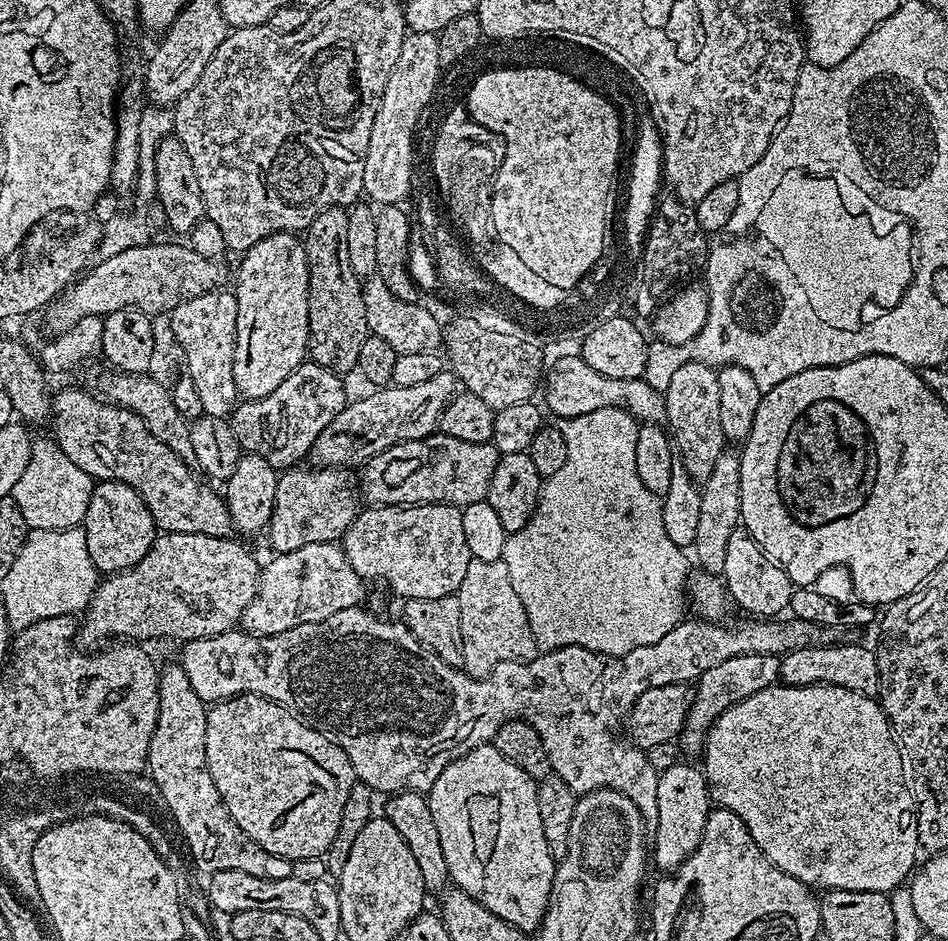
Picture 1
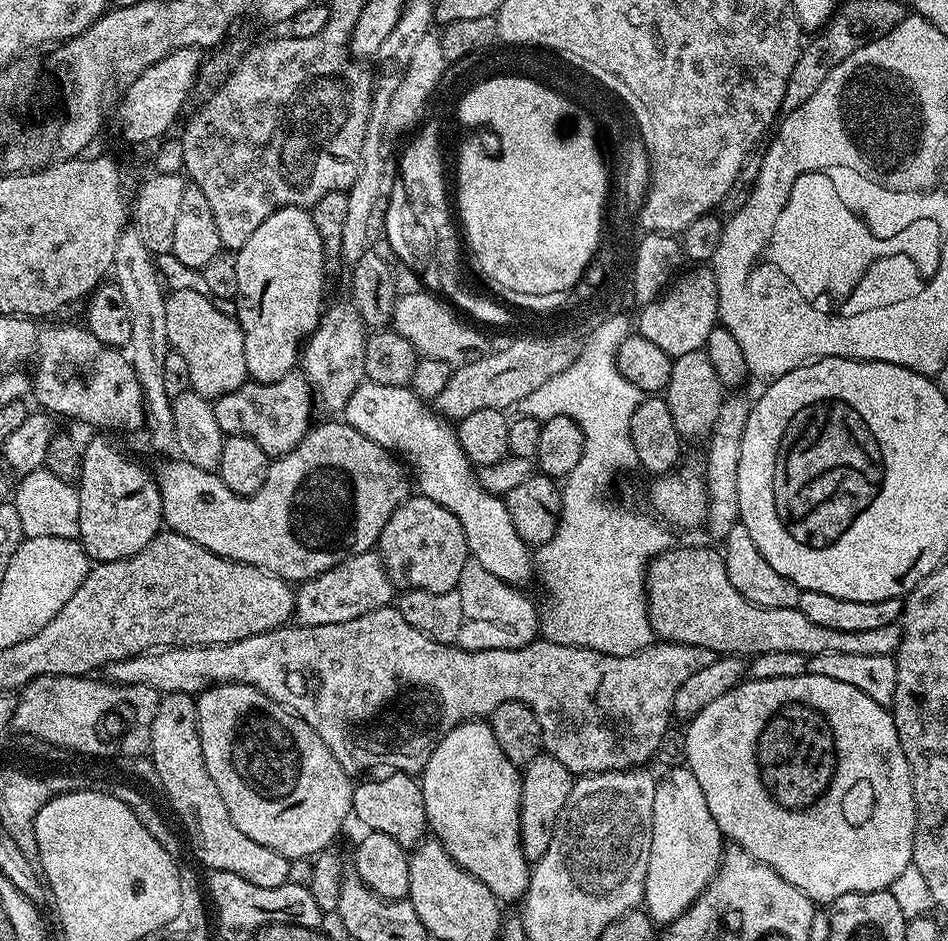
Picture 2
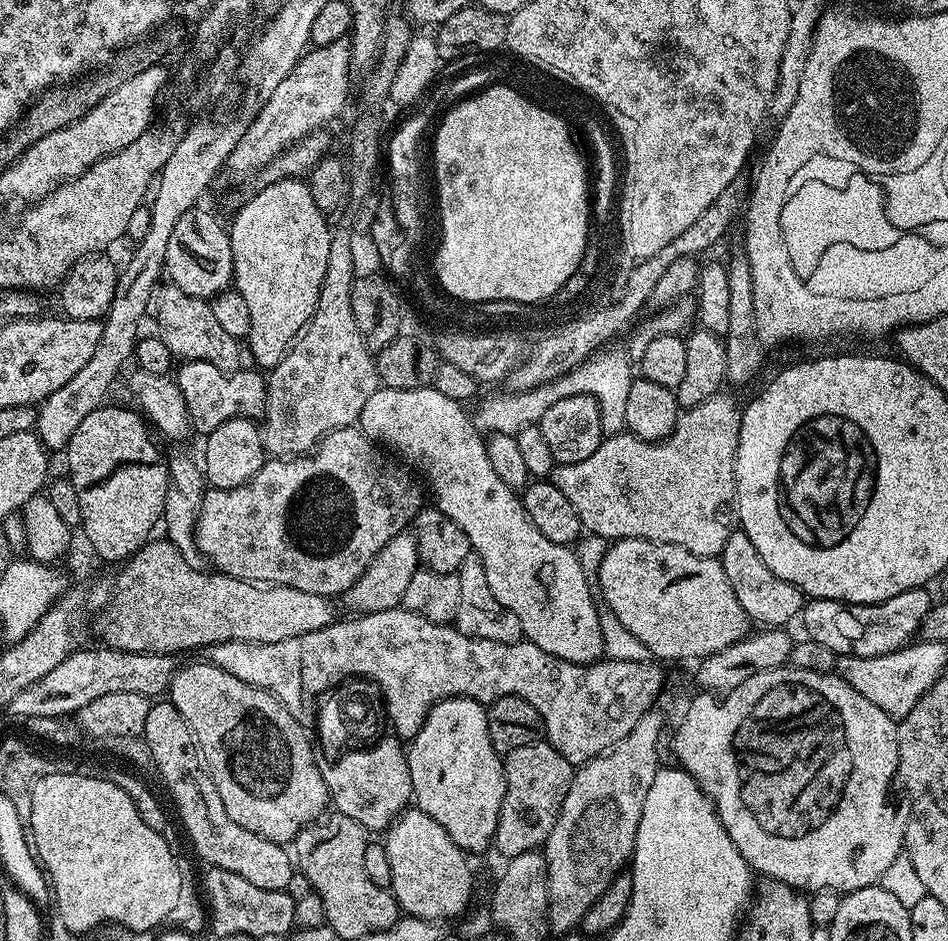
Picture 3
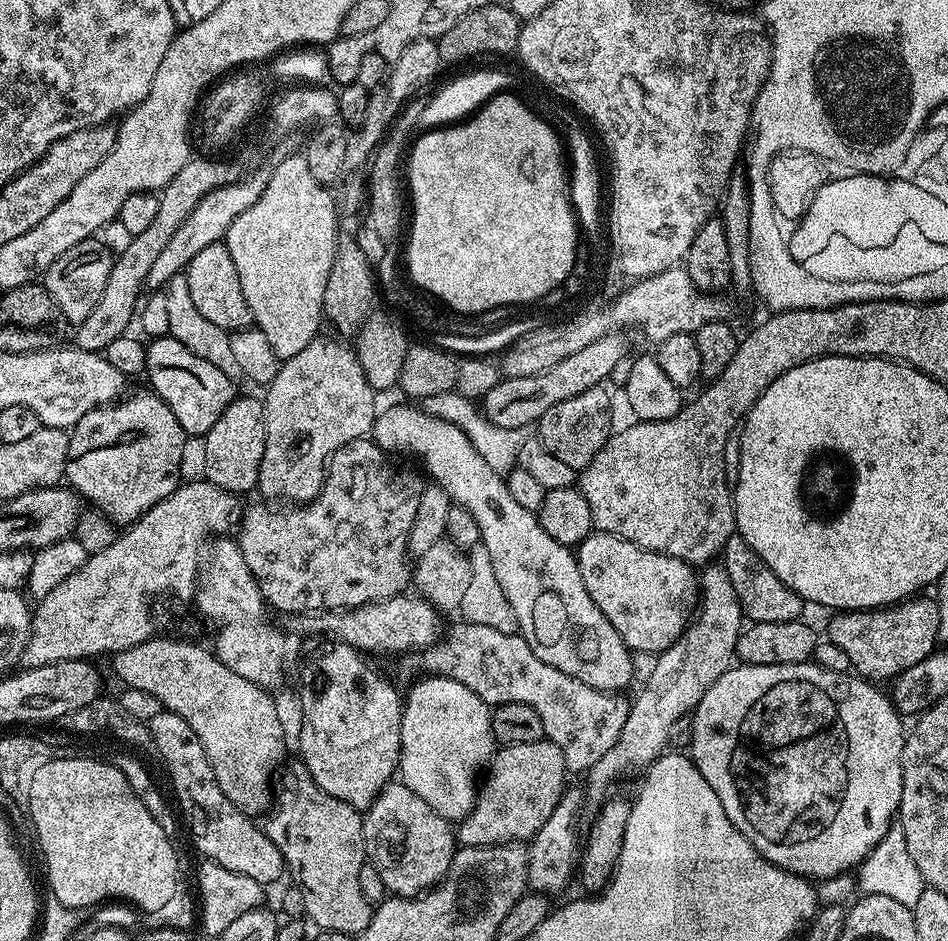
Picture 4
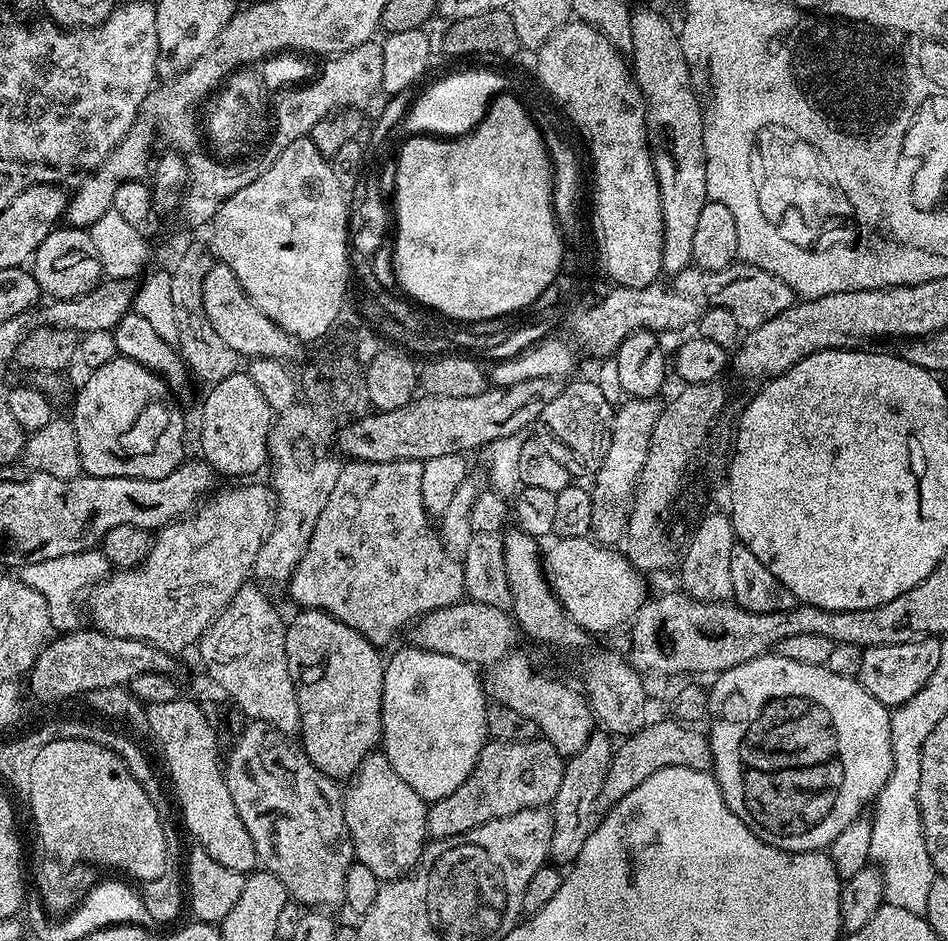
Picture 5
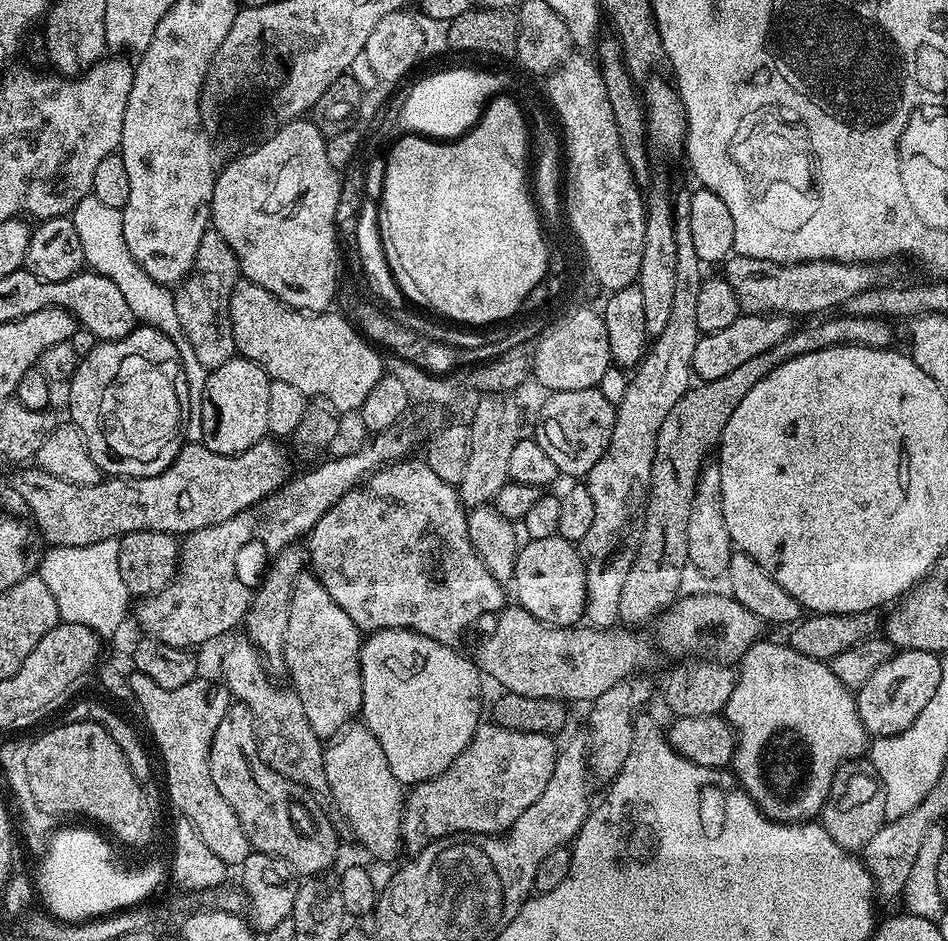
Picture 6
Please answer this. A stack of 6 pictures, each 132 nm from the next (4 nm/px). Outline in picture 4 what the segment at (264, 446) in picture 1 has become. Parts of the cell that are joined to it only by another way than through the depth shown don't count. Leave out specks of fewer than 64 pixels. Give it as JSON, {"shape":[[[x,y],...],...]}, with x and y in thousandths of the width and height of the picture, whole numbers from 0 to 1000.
{"shape":[[[170,356],[164,358],[154,370],[152,379],[152,389],[154,400],[160,403],[158,408],[159,416],[166,421],[170,421],[184,436],[184,444],[188,444],[188,453],[192,453],[195,464],[213,465],[230,448],[234,436],[243,426],[248,425],[251,420],[250,409],[239,400],[230,393],[230,389],[222,389],[209,376],[196,372],[192,363],[188,363],[179,356]]]}

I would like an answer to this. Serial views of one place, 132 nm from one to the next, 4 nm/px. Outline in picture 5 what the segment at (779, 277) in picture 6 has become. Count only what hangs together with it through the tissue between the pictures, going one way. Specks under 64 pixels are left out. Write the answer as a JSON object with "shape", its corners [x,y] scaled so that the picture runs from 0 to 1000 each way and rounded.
{"shape":[[[784,278],[752,289],[727,283],[706,298],[709,299],[705,303],[693,300],[680,306],[642,305],[635,319],[610,341],[611,362],[618,368],[616,374],[630,380],[645,379],[667,353],[682,351],[696,355],[699,349],[713,353],[729,344],[731,348],[739,334],[750,327],[768,327],[781,350],[792,351],[804,346],[804,342],[812,342],[812,338],[821,338],[825,329],[838,322],[838,312],[825,295],[816,295],[816,291]]]}

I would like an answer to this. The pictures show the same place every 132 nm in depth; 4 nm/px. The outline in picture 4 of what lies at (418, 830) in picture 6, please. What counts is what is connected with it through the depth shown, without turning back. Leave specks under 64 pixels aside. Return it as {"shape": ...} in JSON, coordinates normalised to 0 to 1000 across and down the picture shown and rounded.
{"shape":[[[577,784],[568,789],[550,789],[547,793],[534,791],[524,794],[513,813],[513,824],[505,834],[496,865],[492,865],[480,881],[482,894],[491,901],[560,894],[568,882],[572,882],[576,869],[584,865],[584,857],[589,857],[597,836],[595,825],[593,797]]]}

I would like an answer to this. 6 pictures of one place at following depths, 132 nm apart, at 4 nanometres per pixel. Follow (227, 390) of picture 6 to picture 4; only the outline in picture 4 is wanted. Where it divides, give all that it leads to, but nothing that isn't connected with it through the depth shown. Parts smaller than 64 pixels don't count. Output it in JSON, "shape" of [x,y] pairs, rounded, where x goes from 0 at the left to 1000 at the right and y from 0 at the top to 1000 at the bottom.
{"shape":[[[250,420],[243,426],[238,436],[222,453],[222,457],[213,464],[215,472],[214,505],[226,516],[239,523],[256,525],[267,522],[272,512],[272,499],[276,495],[276,482],[281,478],[281,461],[278,460],[278,430],[266,421]]]}

